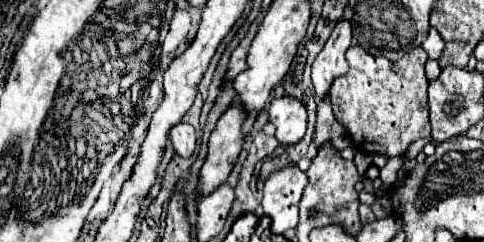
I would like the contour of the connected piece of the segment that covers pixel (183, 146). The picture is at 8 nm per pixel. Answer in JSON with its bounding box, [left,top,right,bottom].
[169,123,195,157]

